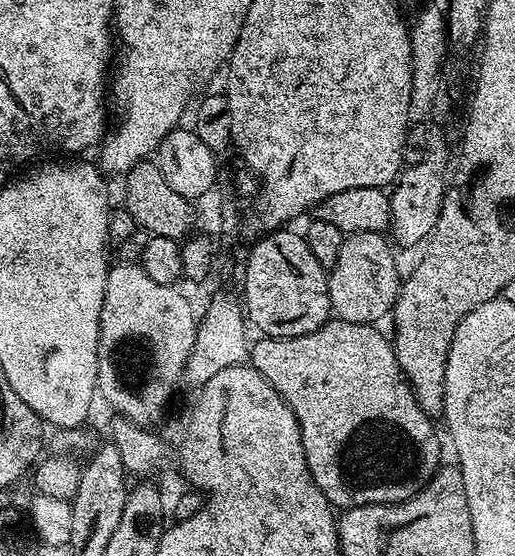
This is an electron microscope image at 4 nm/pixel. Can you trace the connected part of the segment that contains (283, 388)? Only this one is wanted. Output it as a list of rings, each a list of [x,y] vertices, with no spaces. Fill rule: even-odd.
[[[329,320],[317,332],[309,332],[305,336],[296,338],[269,338],[260,337],[259,343],[252,345],[249,350],[250,365],[255,367],[269,384],[280,394],[289,404],[289,408],[297,416],[297,424],[301,428],[301,443],[305,448],[305,460],[311,473],[311,478],[321,488],[321,492],[331,501],[332,507],[346,508],[349,506],[392,506],[398,502],[409,500],[418,490],[427,485],[436,470],[441,465],[439,459],[439,438],[435,435],[436,423],[428,417],[415,399],[415,392],[411,385],[407,383],[407,378],[403,374],[403,369],[397,364],[395,347],[385,335],[379,331],[380,327],[375,324],[365,322],[341,322]]]

